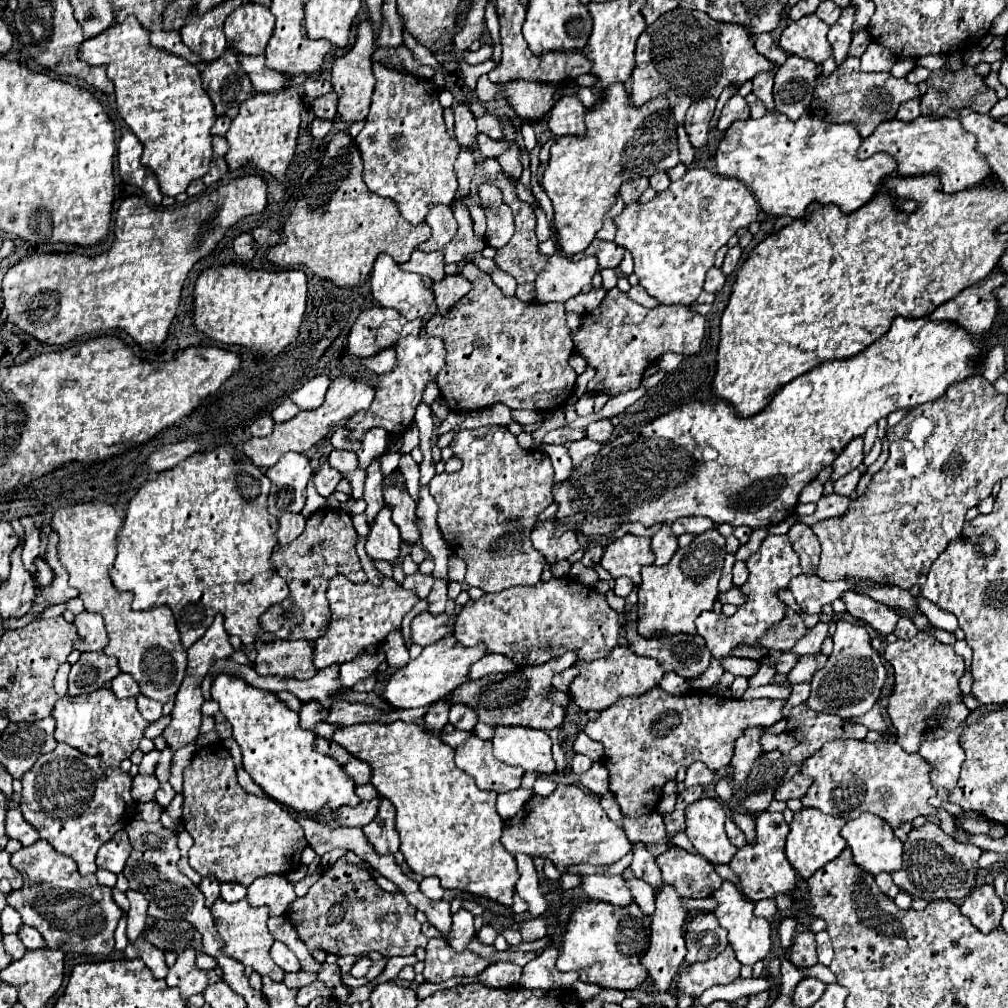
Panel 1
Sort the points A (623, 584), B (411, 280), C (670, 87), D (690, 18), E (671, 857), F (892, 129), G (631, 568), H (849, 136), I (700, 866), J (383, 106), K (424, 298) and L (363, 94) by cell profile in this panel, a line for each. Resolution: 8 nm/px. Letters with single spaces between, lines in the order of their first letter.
A
B K
C D
E I
F
G
H
J
L

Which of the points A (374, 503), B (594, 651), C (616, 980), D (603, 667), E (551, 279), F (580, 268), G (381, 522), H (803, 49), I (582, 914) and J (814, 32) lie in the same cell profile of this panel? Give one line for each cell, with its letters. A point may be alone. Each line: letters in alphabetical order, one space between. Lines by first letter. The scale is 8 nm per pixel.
A
B
C I
D
E F
G
H J

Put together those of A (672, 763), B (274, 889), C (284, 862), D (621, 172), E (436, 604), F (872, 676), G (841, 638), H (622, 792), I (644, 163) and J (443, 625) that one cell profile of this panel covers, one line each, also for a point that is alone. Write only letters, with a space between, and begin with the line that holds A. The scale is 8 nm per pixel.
A H
B
C
D I
E
F G
J

